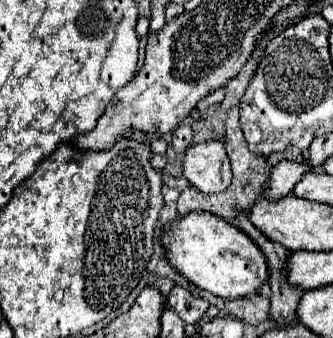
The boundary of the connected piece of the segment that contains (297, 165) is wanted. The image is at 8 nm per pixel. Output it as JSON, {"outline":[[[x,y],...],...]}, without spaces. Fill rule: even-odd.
{"outline":[[[281,161],[273,167],[273,175],[269,179],[269,187],[261,197],[265,199],[281,199],[293,191],[293,187],[301,181],[305,173],[311,171],[311,165],[307,161]]]}

